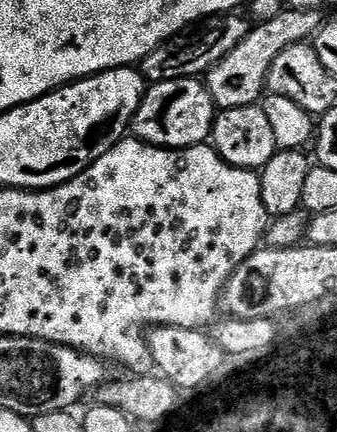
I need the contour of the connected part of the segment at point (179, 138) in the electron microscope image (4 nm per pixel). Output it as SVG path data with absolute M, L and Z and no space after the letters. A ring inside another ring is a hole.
M199 78L165 79L147 88L134 115L131 132L156 147L186 148L205 144L214 134L216 108L212 93Z

